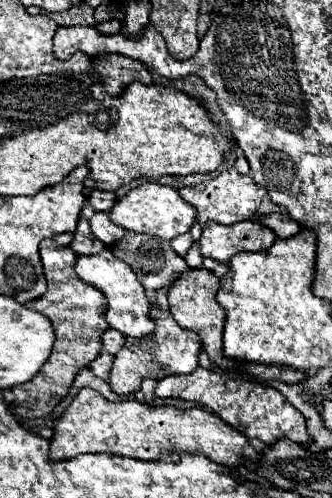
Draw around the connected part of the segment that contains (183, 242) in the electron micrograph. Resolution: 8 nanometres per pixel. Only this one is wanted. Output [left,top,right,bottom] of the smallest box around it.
[171,233,193,257]

